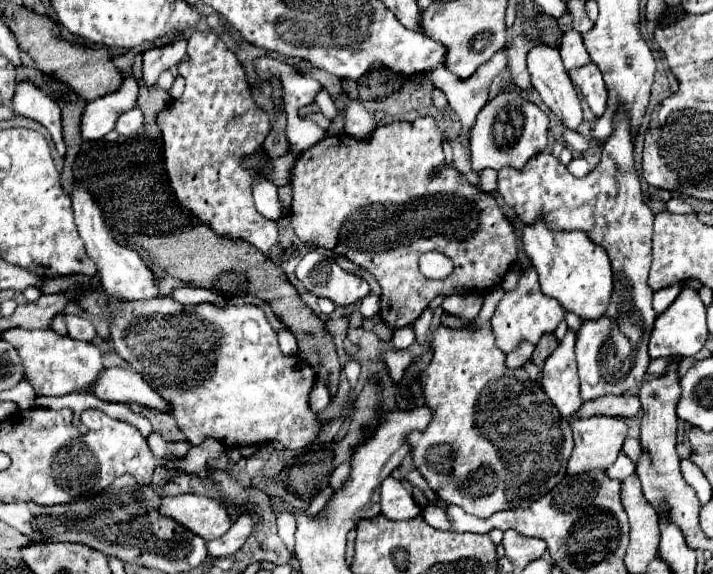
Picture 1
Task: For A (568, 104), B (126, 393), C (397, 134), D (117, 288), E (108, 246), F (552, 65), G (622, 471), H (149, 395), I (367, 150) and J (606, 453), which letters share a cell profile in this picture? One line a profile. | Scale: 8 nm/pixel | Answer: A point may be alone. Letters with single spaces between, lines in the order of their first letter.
A F
B H
C I
D E
G
J

